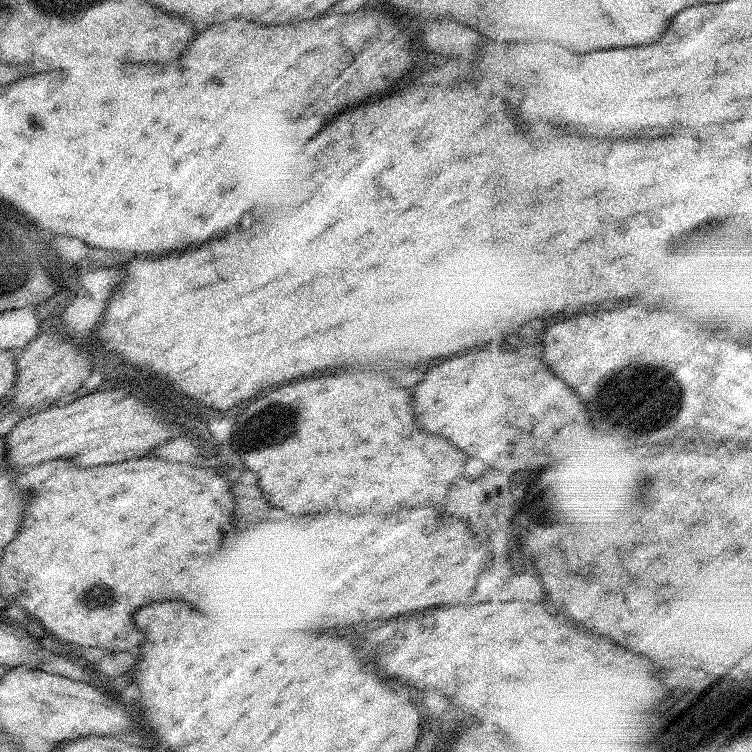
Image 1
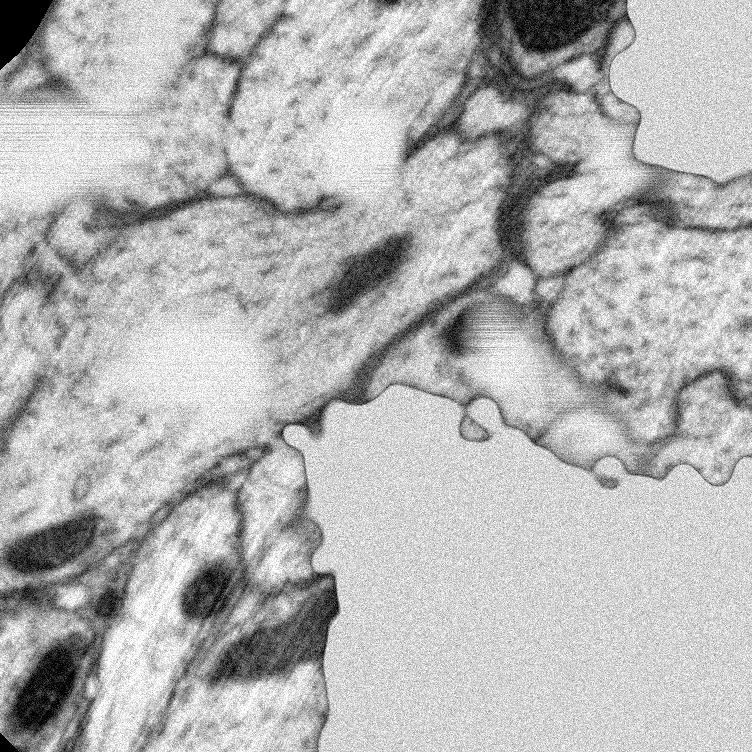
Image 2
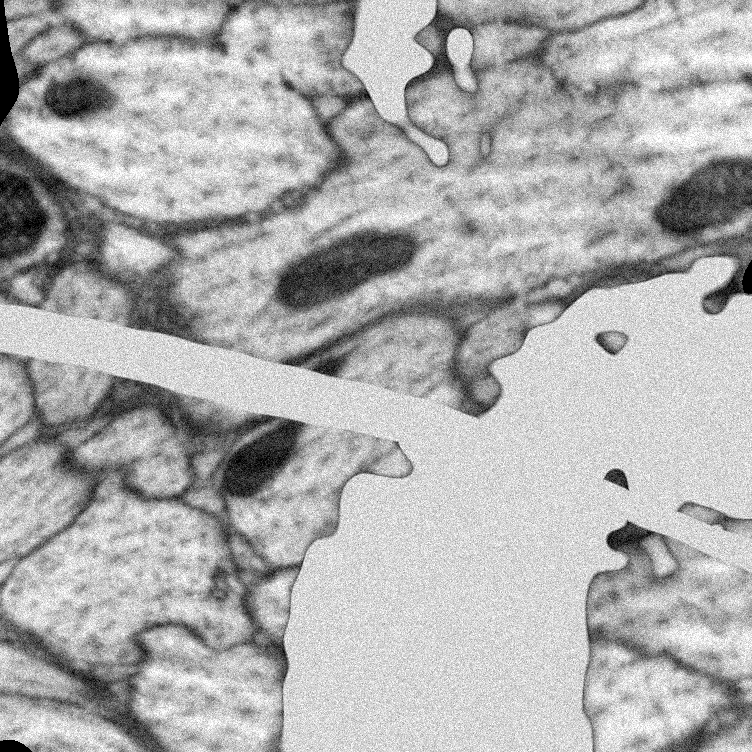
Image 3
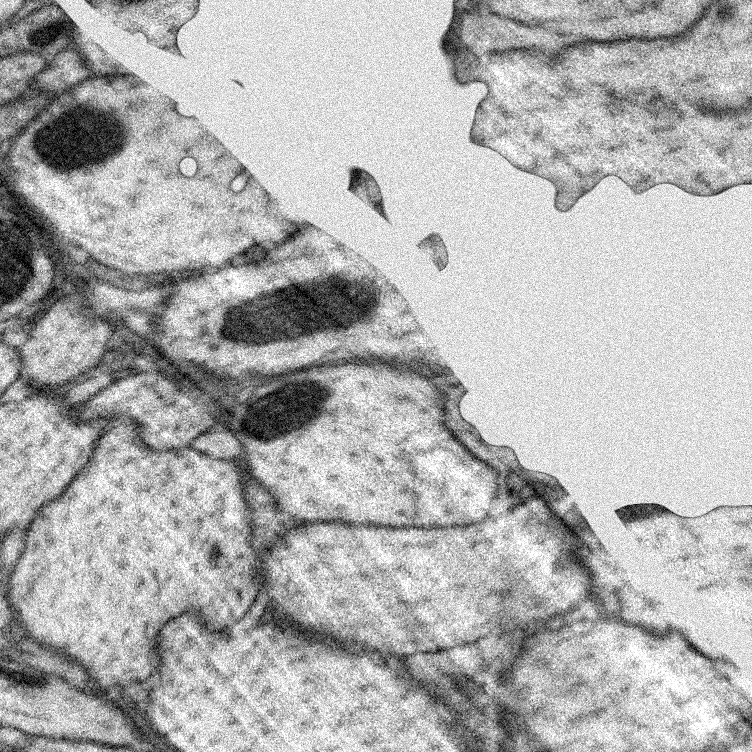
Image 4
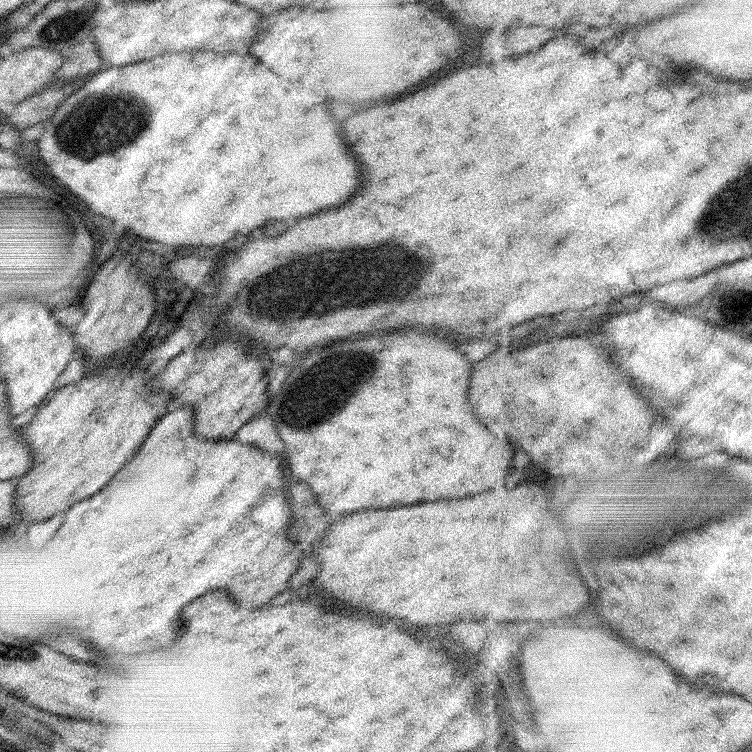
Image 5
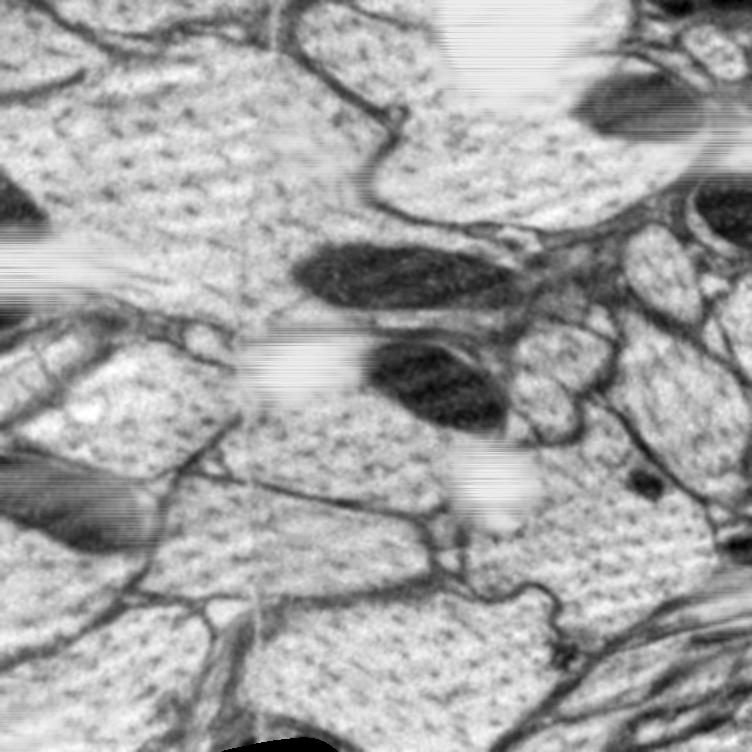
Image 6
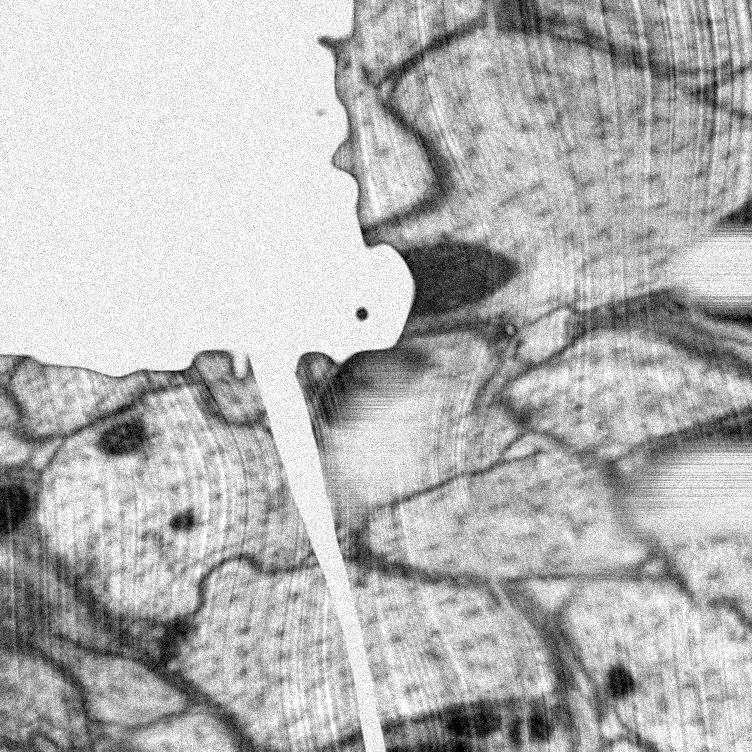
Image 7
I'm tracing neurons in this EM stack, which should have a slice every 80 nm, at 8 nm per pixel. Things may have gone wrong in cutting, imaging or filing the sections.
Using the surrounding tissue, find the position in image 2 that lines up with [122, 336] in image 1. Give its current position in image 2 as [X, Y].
[519, 152]

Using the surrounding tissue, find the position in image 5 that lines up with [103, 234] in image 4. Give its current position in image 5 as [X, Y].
[126, 211]

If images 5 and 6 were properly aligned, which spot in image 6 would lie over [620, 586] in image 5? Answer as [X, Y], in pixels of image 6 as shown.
[118, 573]

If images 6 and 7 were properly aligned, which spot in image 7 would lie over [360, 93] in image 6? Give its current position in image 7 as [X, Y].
[401, 61]

